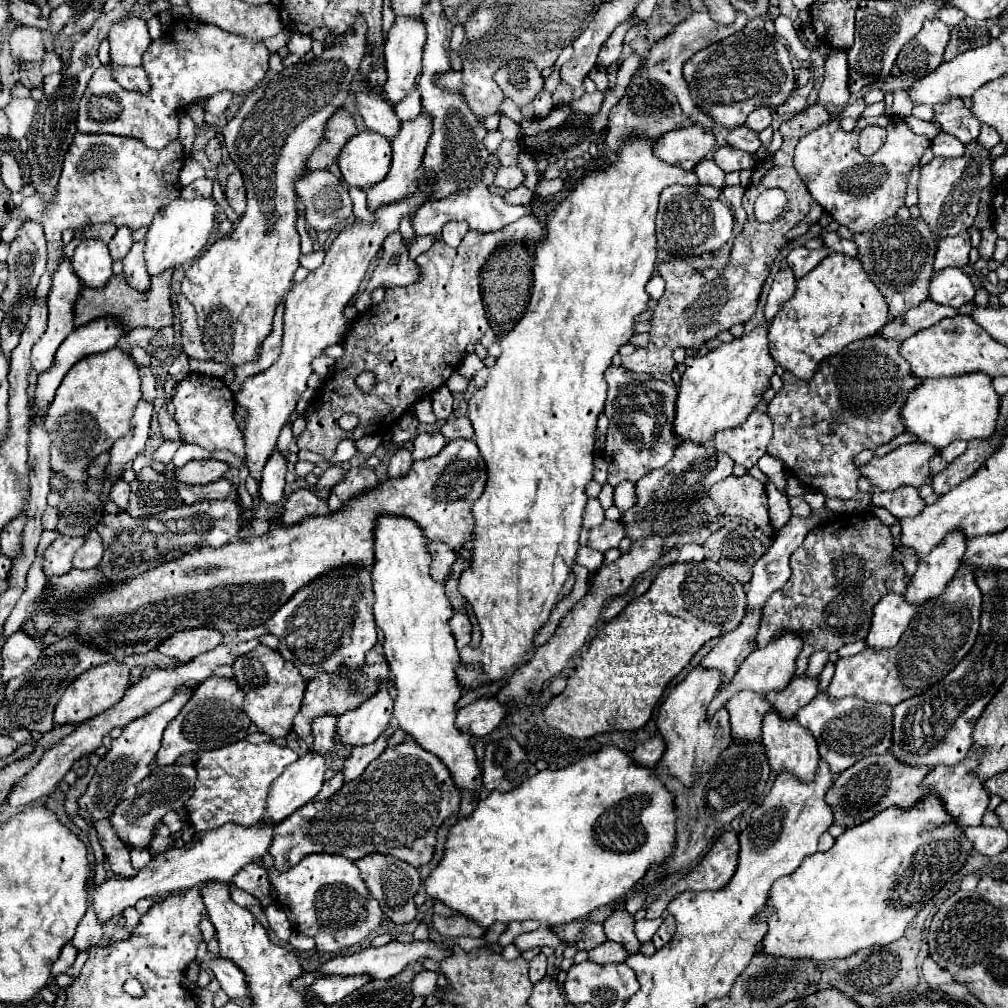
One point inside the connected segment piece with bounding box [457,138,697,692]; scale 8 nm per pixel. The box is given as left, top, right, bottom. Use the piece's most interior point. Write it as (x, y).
(534, 420)

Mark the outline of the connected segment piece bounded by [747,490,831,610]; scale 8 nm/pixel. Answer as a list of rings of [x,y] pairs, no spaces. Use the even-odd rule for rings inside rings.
[[[809,490],[809,492],[805,492],[803,498],[805,498],[805,502],[807,502],[809,508],[811,508],[809,518],[797,518],[797,516],[793,516],[793,518],[777,532],[777,538],[773,540],[771,548],[767,550],[767,554],[761,556],[761,558],[755,562],[755,566],[753,566],[753,578],[751,578],[751,582],[749,582],[751,588],[749,588],[749,598],[747,598],[747,604],[749,604],[747,610],[761,608],[761,606],[767,602],[767,598],[769,598],[775,590],[779,590],[779,588],[789,580],[789,574],[791,574],[791,570],[789,570],[789,558],[791,558],[791,554],[803,544],[805,536],[807,536],[815,526],[819,526],[821,516],[823,516],[823,514],[831,514],[831,512],[825,508],[825,498],[821,492]]]

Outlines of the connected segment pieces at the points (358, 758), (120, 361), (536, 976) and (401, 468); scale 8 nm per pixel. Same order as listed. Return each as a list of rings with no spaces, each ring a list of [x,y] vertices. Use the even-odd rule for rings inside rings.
[[[389,724],[387,730],[385,730],[373,744],[369,744],[369,746],[359,746],[359,748],[351,750],[351,756],[345,760],[345,766],[343,766],[343,774],[345,774],[347,782],[351,782],[351,780],[355,780],[357,776],[361,776],[363,770],[369,766],[369,762],[375,760],[375,758],[389,746],[387,742],[389,742],[389,738],[393,736],[393,732],[395,732],[395,728]]]
[[[113,348],[79,360],[65,374],[45,418],[45,428],[51,436],[51,472],[69,482],[85,484],[91,478],[87,476],[89,464],[129,432],[129,420],[139,398],[139,370],[127,352]]]
[[[537,954],[537,956],[529,962],[529,966],[531,966],[531,970],[529,970],[529,980],[531,980],[531,982],[539,982],[539,980],[545,976],[545,972],[547,972],[547,958],[545,958],[545,954]]]
[[[399,448],[391,460],[389,460],[389,476],[391,478],[399,478],[403,476],[413,464],[413,458],[411,458],[411,452],[407,448]]]

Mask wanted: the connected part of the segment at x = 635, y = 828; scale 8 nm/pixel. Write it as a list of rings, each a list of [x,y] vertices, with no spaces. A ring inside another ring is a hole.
[[[603,746],[601,750],[597,750],[589,756],[583,756],[581,760],[569,764],[567,768],[561,768],[561,770],[555,770],[555,772],[553,770],[541,770],[533,778],[523,782],[523,786],[519,786],[519,788],[515,788],[507,794],[491,792],[489,796],[481,798],[477,802],[477,808],[473,810],[473,814],[457,820],[457,824],[449,830],[449,838],[447,838],[447,844],[445,844],[445,856],[439,862],[439,866],[431,872],[431,876],[425,880],[425,892],[427,892],[427,896],[441,900],[449,908],[469,916],[471,920],[475,920],[477,924],[481,924],[485,928],[495,924],[495,922],[513,922],[513,920],[517,920],[517,922],[539,920],[541,924],[549,924],[549,926],[569,924],[569,922],[577,920],[577,916],[583,918],[599,906],[617,902],[629,890],[633,890],[633,886],[639,880],[645,878],[645,874],[651,866],[663,864],[671,856],[671,852],[677,844],[675,822],[677,822],[675,796],[655,776],[653,768],[645,768],[645,766],[635,764],[627,752],[623,752],[615,746]]]

